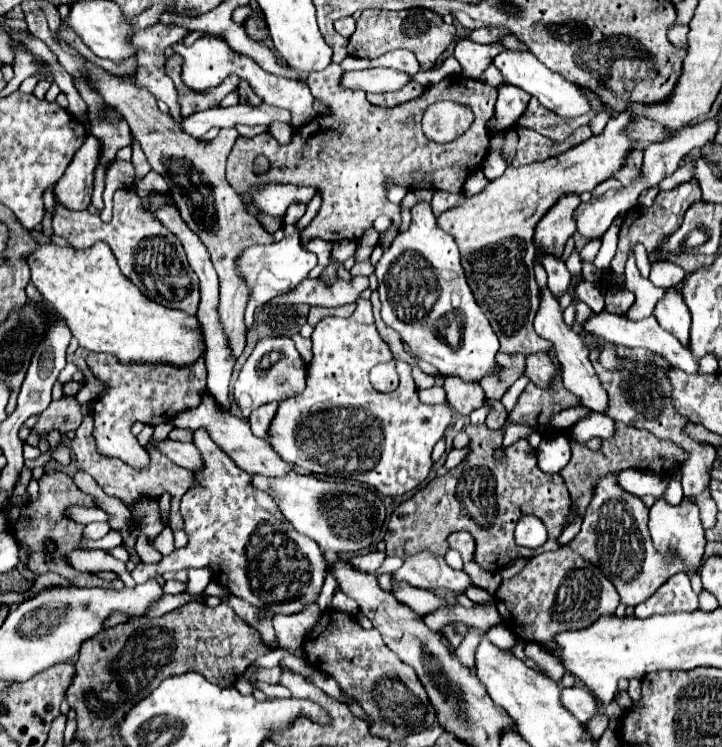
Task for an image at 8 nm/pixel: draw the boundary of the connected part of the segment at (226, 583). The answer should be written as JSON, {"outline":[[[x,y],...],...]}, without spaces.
{"outline":[[[198,429],[194,433],[196,449],[202,455],[202,469],[194,471],[196,485],[192,485],[180,503],[180,513],[184,517],[184,531],[188,535],[188,545],[184,549],[172,551],[168,557],[162,557],[160,563],[138,563],[136,569],[132,571],[132,577],[136,583],[146,583],[148,579],[154,579],[158,575],[164,575],[168,571],[182,571],[182,569],[192,569],[192,567],[212,567],[212,579],[218,581],[222,587],[226,587],[232,595],[246,599],[254,607],[264,607],[270,609],[274,615],[284,613],[284,615],[294,615],[304,611],[306,607],[314,605],[322,583],[324,583],[324,573],[326,573],[326,559],[316,547],[312,539],[306,535],[300,535],[288,521],[282,519],[280,511],[276,511],[276,503],[268,499],[262,491],[252,489],[250,485],[250,475],[246,471],[240,471],[208,439],[208,433],[204,429]]]}

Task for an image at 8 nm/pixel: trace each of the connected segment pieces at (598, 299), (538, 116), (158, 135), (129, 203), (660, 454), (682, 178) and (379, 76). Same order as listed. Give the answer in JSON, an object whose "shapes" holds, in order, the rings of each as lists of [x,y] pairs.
{"shapes":[[[[582,281],[576,287],[576,295],[578,299],[582,299],[590,309],[594,309],[594,313],[600,313],[604,309],[604,289],[596,283],[588,283]]],[[[530,99],[526,111],[518,119],[518,125],[526,127],[526,129],[534,129],[540,135],[546,135],[550,139],[564,141],[568,137],[568,133],[572,133],[574,129],[578,129],[580,125],[588,125],[594,115],[596,113],[582,115],[576,119],[560,119],[560,115],[548,111],[544,105],[536,103],[536,99]]],[[[86,61],[84,67],[88,71],[90,87],[104,99],[104,103],[116,107],[124,115],[126,123],[132,129],[132,137],[142,145],[148,157],[150,167],[166,179],[170,193],[180,207],[180,215],[184,223],[206,245],[212,263],[216,267],[216,273],[220,277],[220,303],[218,303],[220,325],[226,333],[232,357],[240,357],[246,345],[244,309],[248,303],[248,289],[234,271],[234,259],[236,255],[240,255],[244,247],[252,247],[258,243],[264,245],[272,241],[272,235],[264,231],[260,221],[246,211],[242,199],[226,181],[224,175],[228,155],[240,133],[236,129],[220,129],[218,137],[212,139],[208,145],[204,145],[202,141],[184,135],[178,123],[168,113],[160,113],[156,105],[156,97],[144,87],[138,87],[134,75],[126,75],[126,77],[112,75],[92,61]]],[[[118,189],[114,193],[114,217],[110,223],[104,223],[98,215],[84,211],[68,211],[54,197],[52,213],[54,235],[64,237],[72,247],[88,247],[94,241],[104,241],[110,245],[120,271],[152,301],[162,303],[170,309],[180,309],[188,315],[196,315],[200,301],[200,283],[192,271],[180,239],[168,231],[152,213],[144,211],[140,197],[132,189]]],[[[616,423],[616,435],[612,439],[606,439],[600,447],[600,451],[590,451],[584,445],[572,441],[572,459],[570,463],[560,471],[560,475],[566,481],[566,487],[570,491],[572,501],[578,503],[580,515],[584,513],[584,509],[588,507],[590,499],[592,499],[592,487],[596,483],[596,477],[604,475],[604,473],[612,473],[612,471],[624,471],[624,469],[642,469],[642,471],[654,471],[662,477],[668,477],[670,471],[674,467],[678,467],[684,459],[686,453],[676,447],[670,441],[660,441],[656,439],[650,431],[646,429],[636,429],[636,427],[624,427],[622,423]]],[[[693,158],[690,161],[685,162],[684,165],[681,165],[677,170],[669,177],[665,178],[659,184],[660,190],[671,190],[683,182],[690,181],[693,178],[693,170],[695,166],[696,159]]],[[[366,69],[366,71],[350,71],[340,77],[342,89],[362,89],[368,93],[384,93],[396,91],[410,81],[410,75],[394,71],[394,69]]]]}

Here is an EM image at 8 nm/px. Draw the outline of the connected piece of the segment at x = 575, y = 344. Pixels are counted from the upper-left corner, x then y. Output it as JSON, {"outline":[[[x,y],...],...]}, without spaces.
{"outline":[[[546,289],[542,293],[542,301],[540,301],[540,309],[536,313],[536,319],[534,319],[534,327],[536,327],[536,333],[544,335],[544,339],[548,339],[554,349],[556,349],[556,355],[562,363],[562,379],[564,379],[564,385],[580,395],[580,401],[582,405],[586,407],[592,407],[592,411],[596,413],[602,413],[606,409],[606,391],[602,389],[596,373],[594,373],[594,367],[592,367],[592,361],[588,359],[588,351],[586,347],[580,343],[580,335],[578,335],[578,327],[568,327],[564,325],[562,321],[562,309],[560,309],[560,303],[556,297],[550,295],[550,291]]]}

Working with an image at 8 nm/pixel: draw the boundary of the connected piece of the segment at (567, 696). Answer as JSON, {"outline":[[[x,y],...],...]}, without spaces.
{"outline":[[[578,685],[564,687],[562,689],[562,695],[560,695],[560,701],[562,701],[564,709],[570,711],[580,723],[586,723],[598,711],[596,697],[588,689],[578,687]]]}

